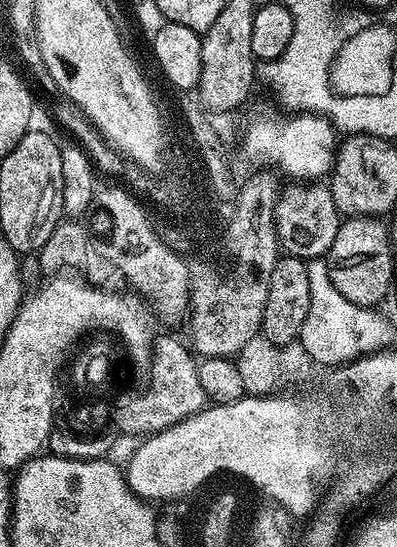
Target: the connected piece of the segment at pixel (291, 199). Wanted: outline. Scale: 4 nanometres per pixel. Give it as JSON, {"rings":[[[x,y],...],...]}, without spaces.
{"rings":[[[289,182],[279,192],[275,206],[277,239],[280,247],[288,255],[298,256],[303,261],[324,257],[329,247],[335,242],[337,229],[343,220],[337,211],[329,184],[325,182]]]}

